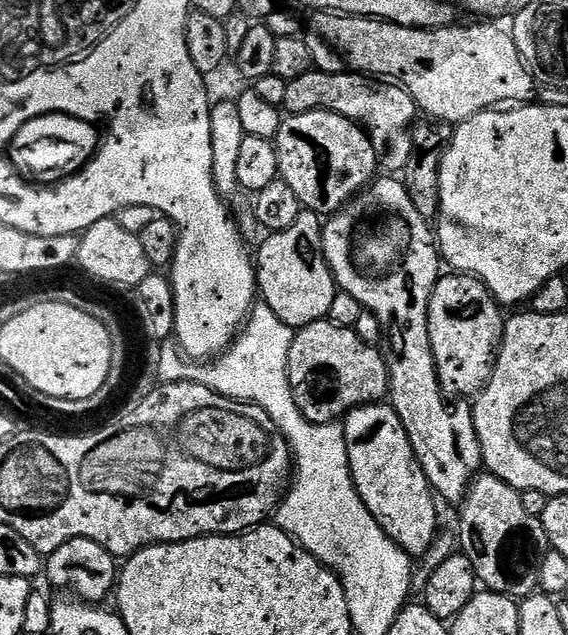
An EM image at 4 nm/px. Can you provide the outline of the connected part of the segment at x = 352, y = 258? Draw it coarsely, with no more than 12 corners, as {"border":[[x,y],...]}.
{"border":[[403,181],[323,223],[337,287],[386,327],[390,405],[441,499],[481,473],[440,386],[442,255]]}

